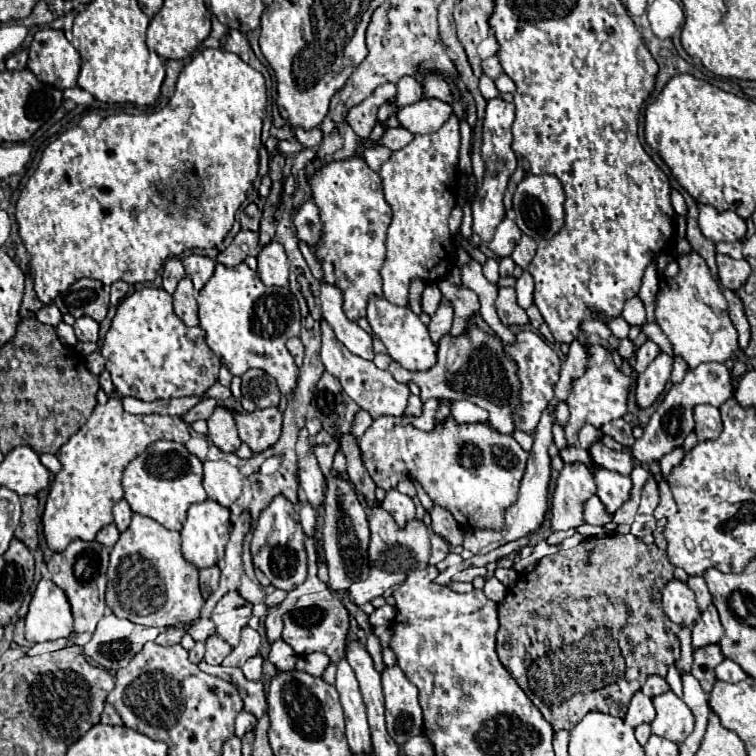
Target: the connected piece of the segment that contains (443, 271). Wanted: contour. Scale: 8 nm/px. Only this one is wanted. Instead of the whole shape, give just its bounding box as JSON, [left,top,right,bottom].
[381,114,459,306]

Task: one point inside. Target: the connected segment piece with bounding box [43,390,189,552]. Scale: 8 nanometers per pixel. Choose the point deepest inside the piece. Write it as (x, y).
(79, 505)

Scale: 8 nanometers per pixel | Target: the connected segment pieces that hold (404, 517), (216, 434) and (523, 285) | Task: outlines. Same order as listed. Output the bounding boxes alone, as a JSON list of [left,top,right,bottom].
[[381,488,415,526],[207,406,241,452],[515,270,535,310]]

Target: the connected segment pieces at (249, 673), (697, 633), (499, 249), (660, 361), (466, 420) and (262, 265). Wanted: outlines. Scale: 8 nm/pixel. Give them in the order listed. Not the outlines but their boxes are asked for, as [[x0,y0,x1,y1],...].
[[241,654,263,680],[693,604,723,648],[489,218,521,258],[635,352,673,408],[451,400,487,424],[257,240,289,286]]

